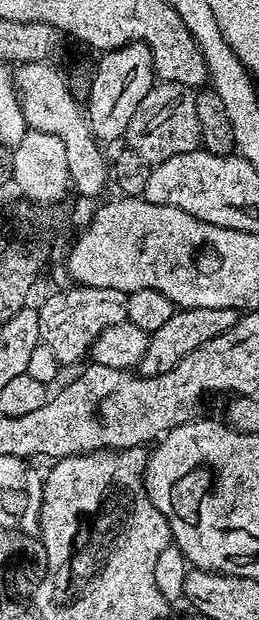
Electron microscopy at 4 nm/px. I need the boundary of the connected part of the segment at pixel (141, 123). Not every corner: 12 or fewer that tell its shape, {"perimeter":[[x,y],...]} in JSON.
{"perimeter":[[155,81],[125,145],[151,164],[199,149],[195,91]]}

